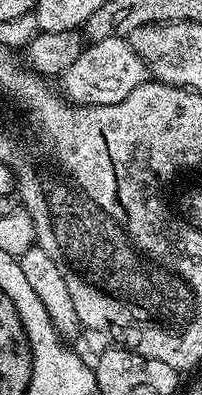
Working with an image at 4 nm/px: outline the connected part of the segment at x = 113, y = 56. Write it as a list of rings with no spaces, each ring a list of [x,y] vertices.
[[[115,36],[91,41],[84,51],[78,54],[78,58],[74,58],[74,62],[70,66],[66,66],[66,70],[60,73],[58,88],[74,104],[113,104],[122,102],[122,98],[126,98],[126,94],[130,94],[130,90],[138,90],[138,86],[142,86],[149,76],[147,64],[133,50],[127,39],[123,36]]]

